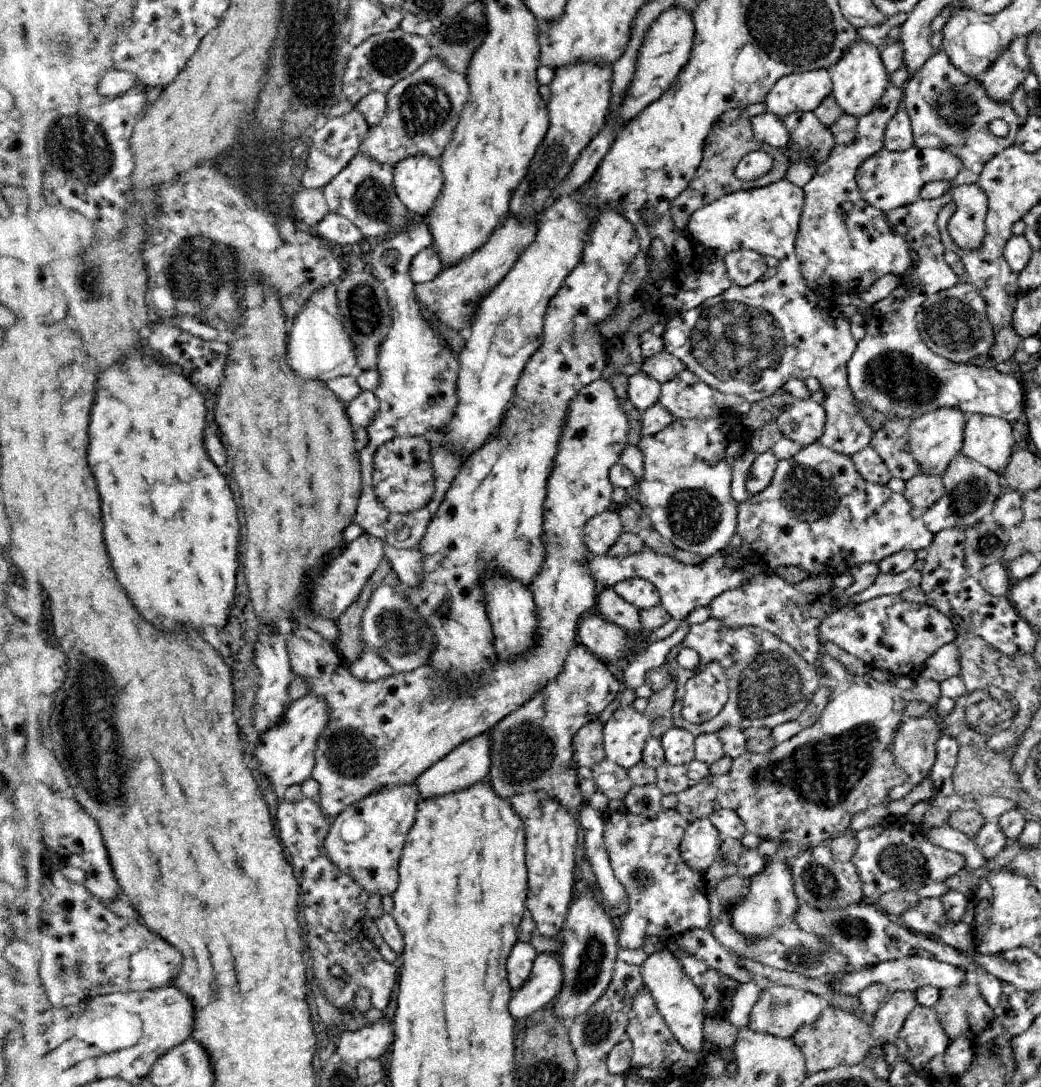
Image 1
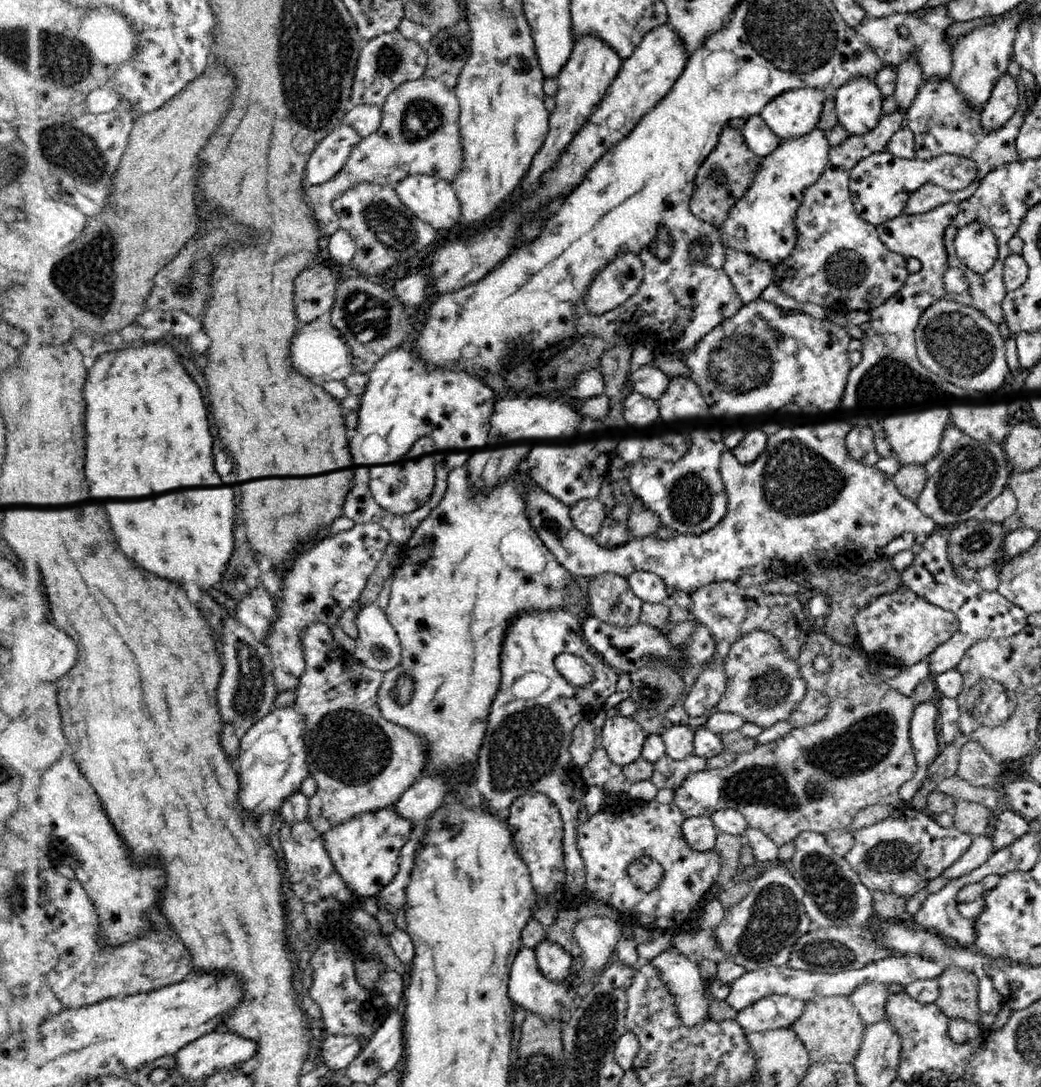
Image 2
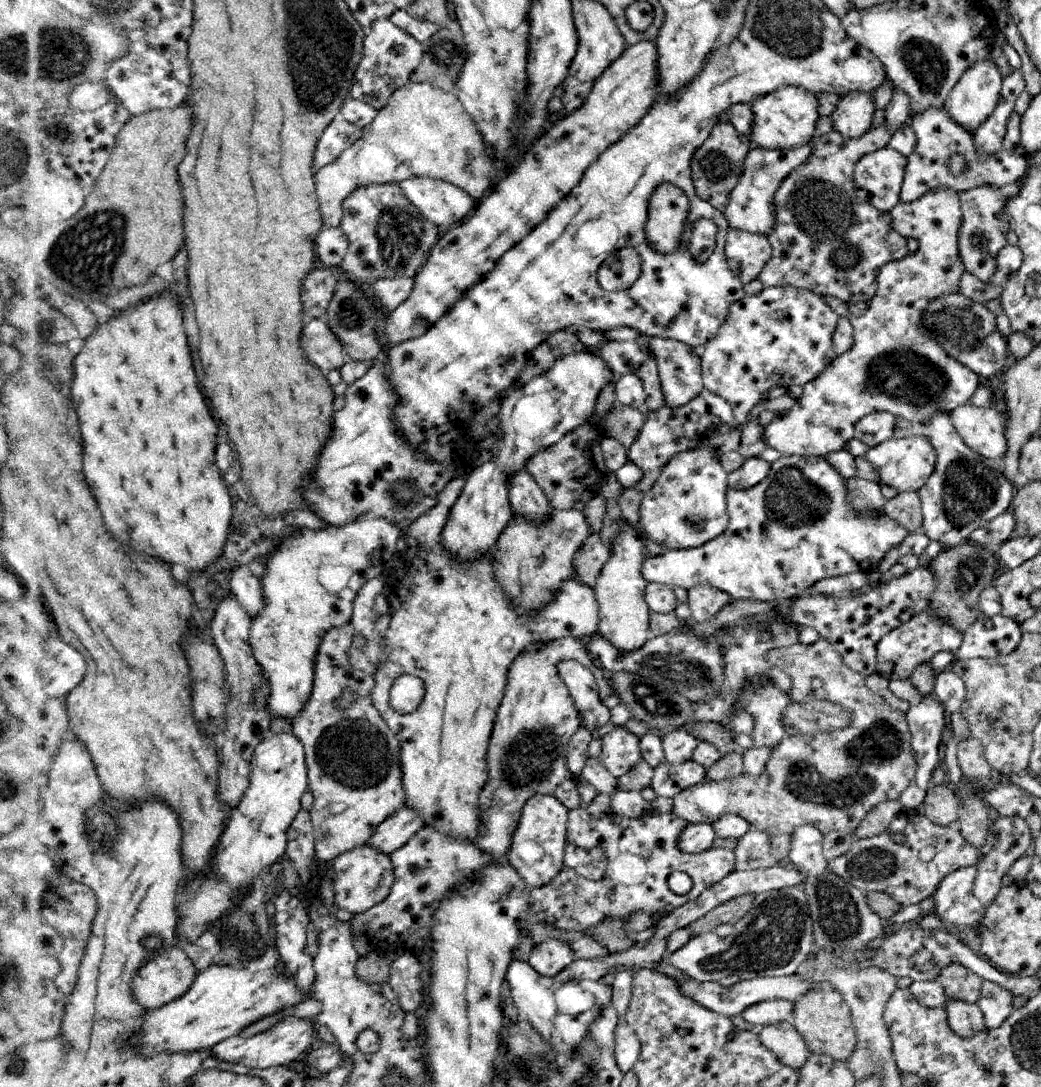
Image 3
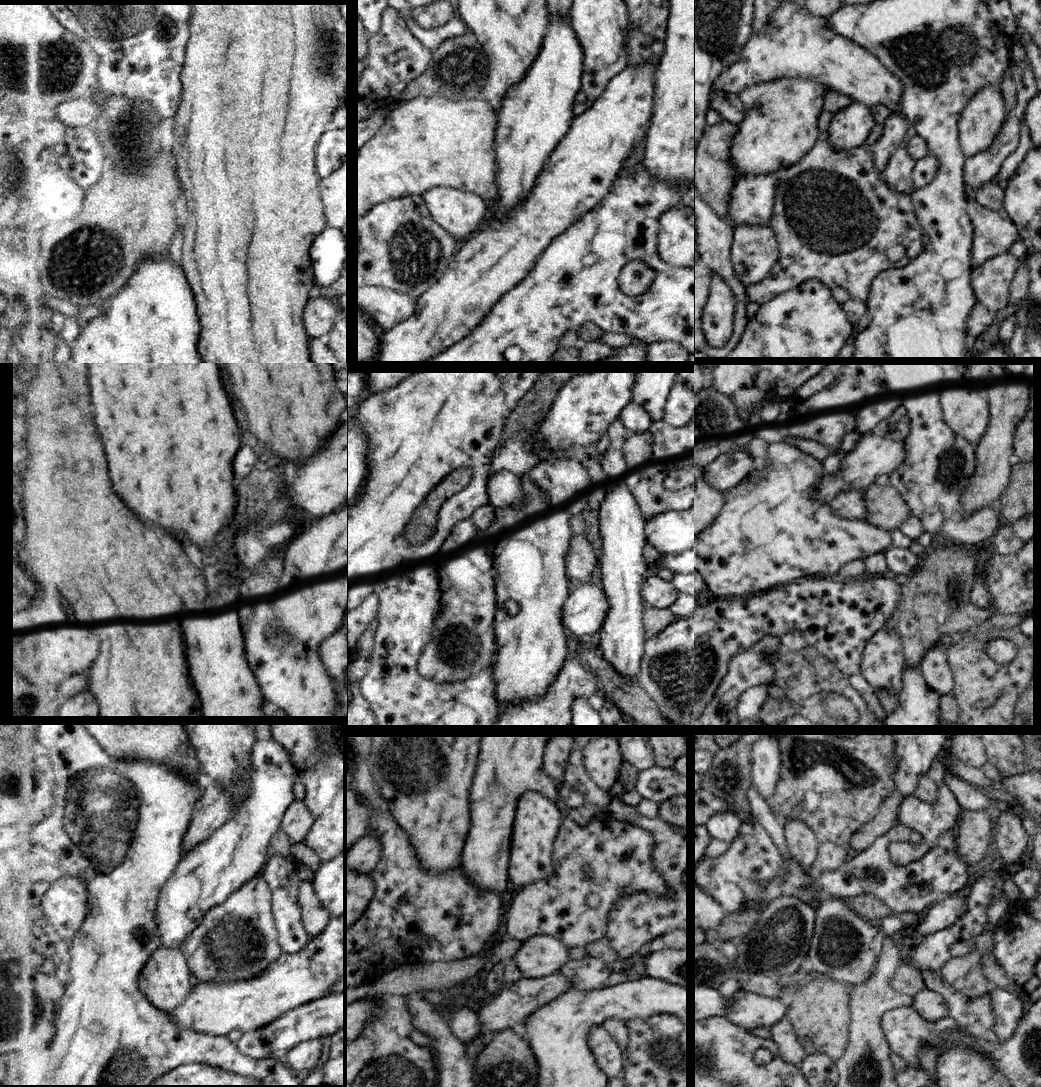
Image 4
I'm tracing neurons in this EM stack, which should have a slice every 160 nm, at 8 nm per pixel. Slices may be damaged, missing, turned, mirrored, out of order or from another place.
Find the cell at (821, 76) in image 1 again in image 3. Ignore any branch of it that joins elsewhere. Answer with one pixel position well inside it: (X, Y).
(786, 120)

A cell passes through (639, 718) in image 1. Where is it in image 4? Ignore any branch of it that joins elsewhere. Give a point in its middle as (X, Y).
(603, 757)

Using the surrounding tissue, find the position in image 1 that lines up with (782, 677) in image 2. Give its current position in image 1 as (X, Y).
(783, 684)

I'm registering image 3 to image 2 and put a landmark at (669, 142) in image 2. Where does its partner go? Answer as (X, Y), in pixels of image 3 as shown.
(668, 134)

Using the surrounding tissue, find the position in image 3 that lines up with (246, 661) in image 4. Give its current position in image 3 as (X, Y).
(237, 685)

